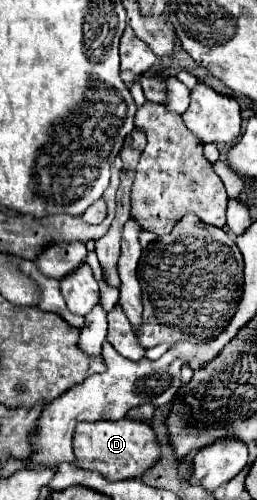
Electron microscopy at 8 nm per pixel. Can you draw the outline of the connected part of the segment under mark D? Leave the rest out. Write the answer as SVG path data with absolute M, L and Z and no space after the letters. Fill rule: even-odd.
M121 418L121 420L99 420L77 424L73 435L75 466L85 470L95 470L103 474L105 480L127 480L141 476L159 458L159 446L155 442L153 430L145 422Z

